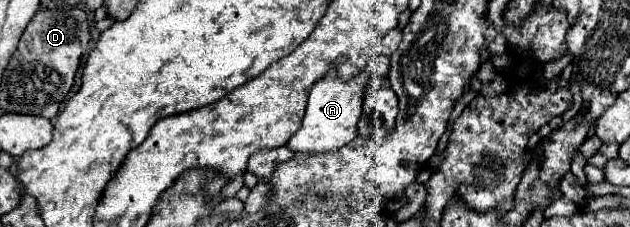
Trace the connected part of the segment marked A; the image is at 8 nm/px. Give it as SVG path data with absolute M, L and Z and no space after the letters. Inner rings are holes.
M335 61L335 65L331 65L327 77L319 79L313 85L313 89L309 91L309 103L307 103L307 111L305 111L301 129L287 143L287 147L291 147L293 151L323 153L323 151L335 151L335 149L347 145L349 141L353 141L355 133L357 133L357 121L361 115L361 107L363 107L363 93L367 91L367 81L385 81L385 77L379 77L379 75L373 75L367 71L357 73L349 81L343 81L337 77L339 63L341 61Z

